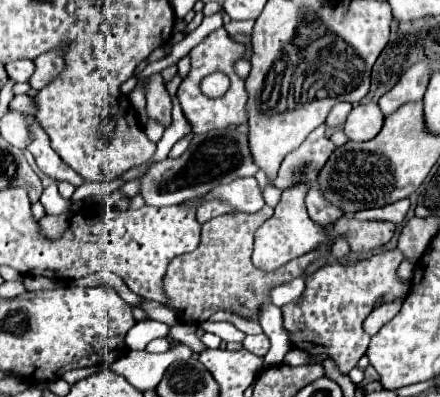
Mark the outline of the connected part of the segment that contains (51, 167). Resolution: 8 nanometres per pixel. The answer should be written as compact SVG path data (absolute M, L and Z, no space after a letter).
M23 114L23 116L27 120L27 128L29 128L29 134L31 134L31 142L29 142L27 150L33 154L37 166L41 168L41 172L45 172L47 176L51 176L55 180L67 180L73 186L81 186L85 180L77 172L73 172L59 158L59 154L51 148L47 132L41 126L37 126L37 118L33 114Z

